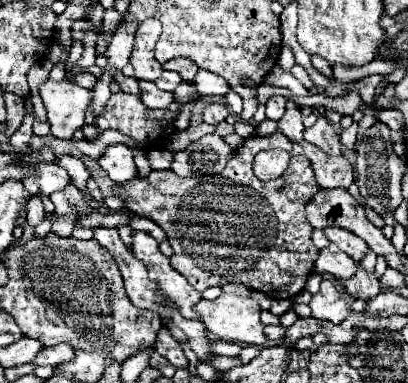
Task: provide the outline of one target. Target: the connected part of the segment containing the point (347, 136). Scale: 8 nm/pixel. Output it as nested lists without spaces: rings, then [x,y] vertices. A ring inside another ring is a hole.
[[[354,122],[350,128],[346,128],[342,134],[340,134],[340,140],[346,148],[354,148],[354,142],[356,142],[356,136],[358,136],[358,124]]]

